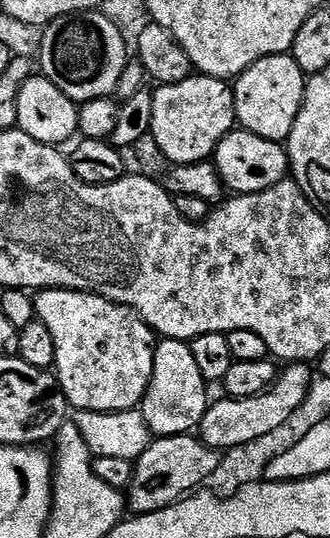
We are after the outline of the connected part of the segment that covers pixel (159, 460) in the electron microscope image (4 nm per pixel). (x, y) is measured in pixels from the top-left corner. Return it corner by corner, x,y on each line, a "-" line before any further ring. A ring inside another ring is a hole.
178,434
168,438
156,437
135,462
135,475
129,491
130,509
135,514
148,514
172,506
179,499
198,491
217,469
220,459
220,451
210,450
198,436

